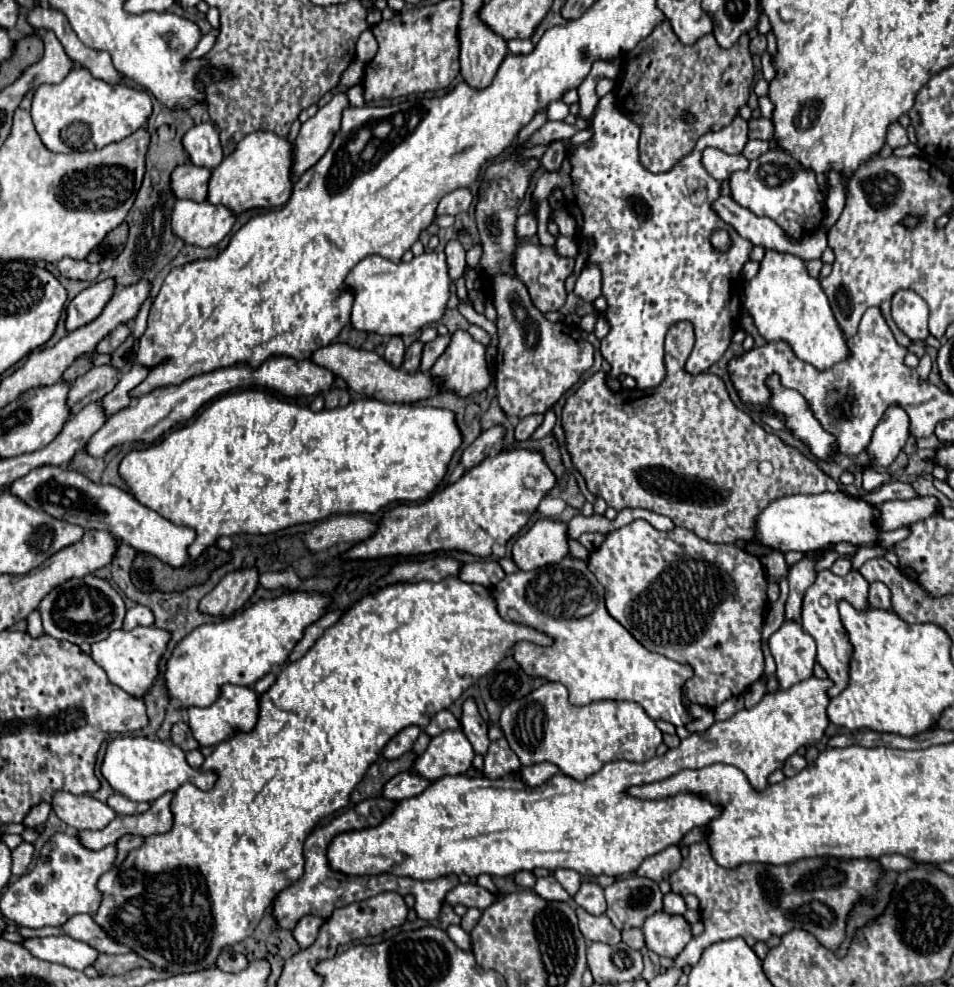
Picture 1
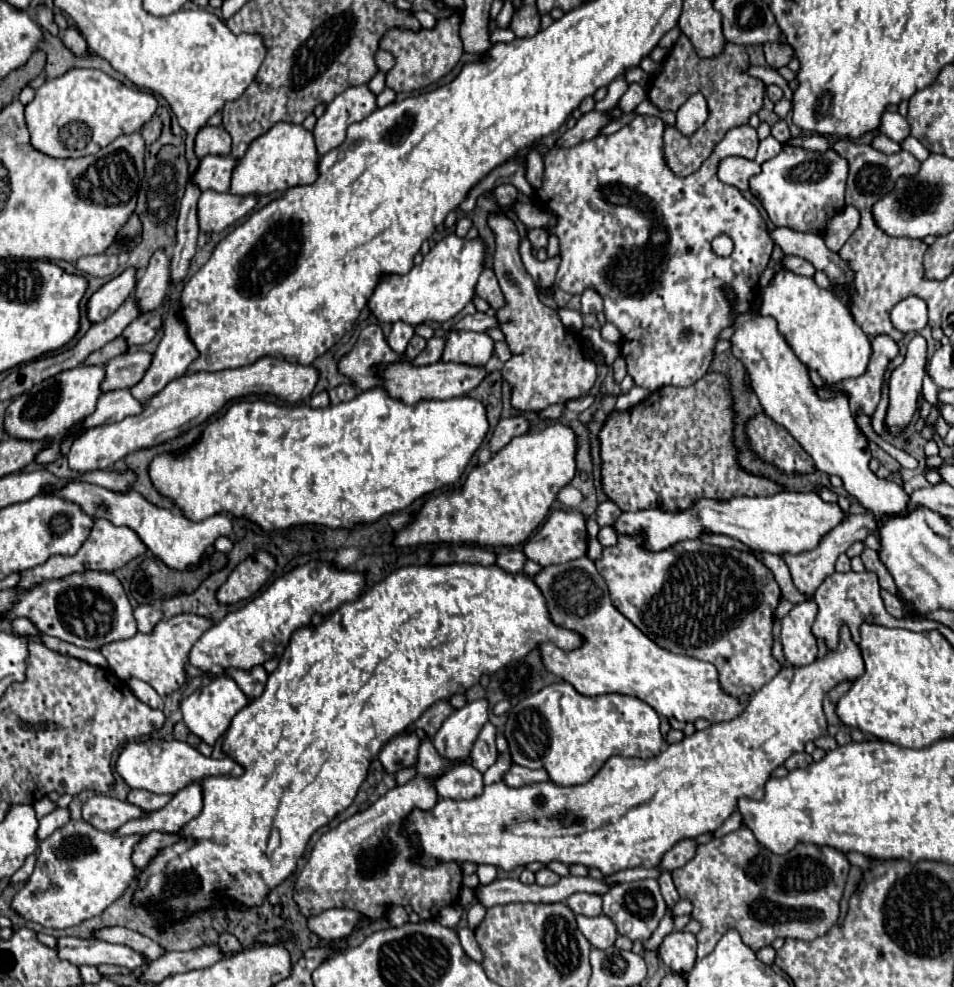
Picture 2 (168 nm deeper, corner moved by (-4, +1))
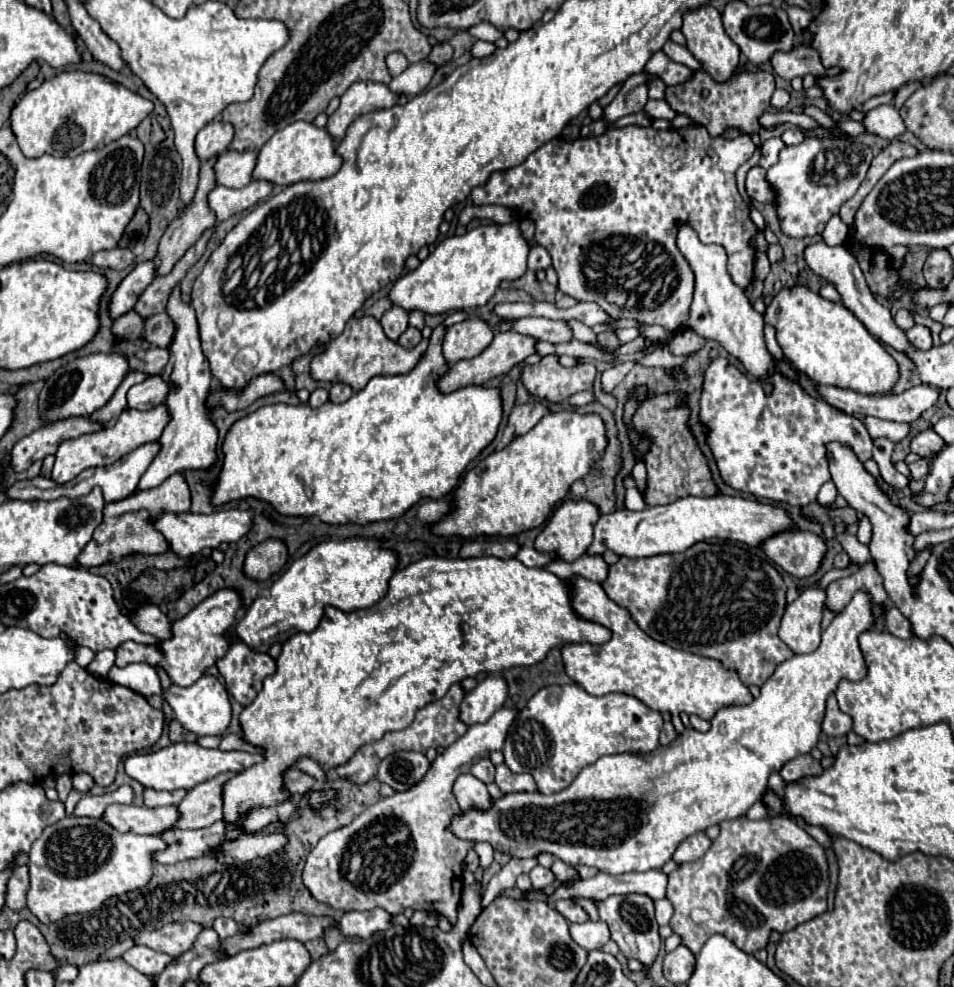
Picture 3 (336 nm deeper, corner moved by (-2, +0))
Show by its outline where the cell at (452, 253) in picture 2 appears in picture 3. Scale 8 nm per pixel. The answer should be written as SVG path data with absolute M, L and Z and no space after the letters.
M519 222L477 226L463 236L451 236L439 242L437 250L425 258L419 268L401 276L389 298L407 312L421 310L425 314L443 314L487 304L503 280L517 280L527 270L527 254L531 242L521 234Z

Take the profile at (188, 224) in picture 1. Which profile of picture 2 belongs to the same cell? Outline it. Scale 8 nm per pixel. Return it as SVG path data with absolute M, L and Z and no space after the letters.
M203 191L197 203L197 217L199 229L203 233L221 233L241 217L245 217L253 207L255 197L241 197L231 193L217 193L217 191Z

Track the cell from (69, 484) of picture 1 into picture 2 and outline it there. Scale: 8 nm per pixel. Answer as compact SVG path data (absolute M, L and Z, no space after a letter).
M69 481L63 487L45 485L43 495L55 495L63 501L79 505L81 511L87 513L93 521L107 519L113 525L125 525L125 527L133 529L139 535L139 539L143 541L143 545L171 569L187 569L191 565L197 565L203 551L219 535L231 535L233 533L229 515L213 515L205 521L195 523L195 521L183 517L177 509L161 509L161 507L149 503L137 491L119 493L119 491L111 491L111 489L99 487L93 483L85 483L85 481Z

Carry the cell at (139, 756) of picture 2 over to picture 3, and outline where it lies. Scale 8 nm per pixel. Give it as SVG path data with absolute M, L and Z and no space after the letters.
M179 742L179 744L171 744L167 748L161 748L157 752L149 752L149 754L133 754L125 760L125 770L131 778L135 778L137 782L141 782L145 788L153 788L153 790L191 790L193 786L207 782L211 778L215 778L217 774L223 772L243 772L259 762L263 762L263 754L255 752L223 752L223 750L207 750L201 748L199 744L187 744L187 742Z

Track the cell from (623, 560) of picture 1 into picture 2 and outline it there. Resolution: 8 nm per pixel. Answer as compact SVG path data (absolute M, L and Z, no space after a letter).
M639 533L619 535L617 545L605 547L595 565L607 581L611 601L617 611L621 611L659 647L713 663L719 673L719 685L727 695L755 695L781 671L781 665L771 655L773 611L779 603L781 591L773 579L773 573L753 555L735 549L723 551L701 541L679 541L669 549L649 551L645 547L645 535Z

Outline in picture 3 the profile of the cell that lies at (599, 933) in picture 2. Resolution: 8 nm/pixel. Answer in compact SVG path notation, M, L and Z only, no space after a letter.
M583 922L571 924L571 938L585 950L599 950L609 942L609 928L605 922Z

